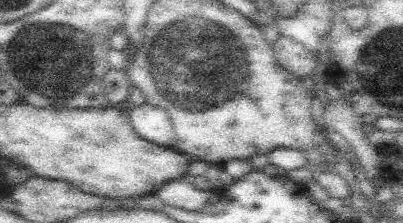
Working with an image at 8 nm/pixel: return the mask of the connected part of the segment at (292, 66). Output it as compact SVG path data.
M280 36L273 44L275 56L288 71L298 77L311 76L317 66L316 53L303 44L286 36Z

